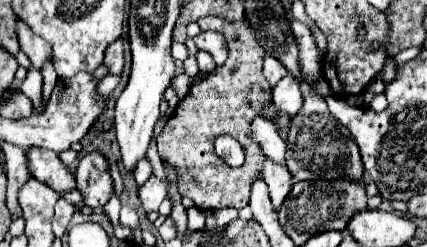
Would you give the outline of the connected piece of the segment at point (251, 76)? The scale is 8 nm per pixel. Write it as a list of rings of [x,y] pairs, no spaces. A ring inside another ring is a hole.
[[[205,17],[199,21],[201,27],[219,31],[227,37],[229,59],[205,81],[191,85],[185,99],[179,101],[173,117],[169,117],[165,129],[157,137],[159,155],[177,171],[181,197],[191,197],[201,211],[235,207],[241,209],[249,203],[251,183],[261,177],[265,153],[261,145],[249,139],[249,127],[253,117],[261,117],[263,109],[273,101],[271,87],[263,77],[263,47],[253,39],[253,31],[247,23],[227,21],[221,17]],[[219,135],[235,137],[245,151],[245,163],[241,167],[229,167],[213,149],[213,141]]]

